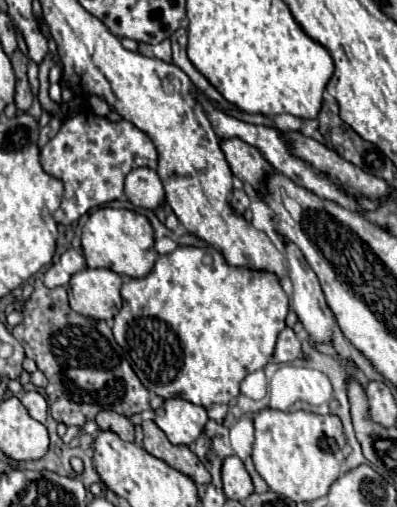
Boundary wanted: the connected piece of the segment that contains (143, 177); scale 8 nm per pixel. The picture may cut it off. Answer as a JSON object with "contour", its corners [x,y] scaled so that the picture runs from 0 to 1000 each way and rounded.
{"contour":[[[348,329],[317,345],[312,385],[332,404],[363,412],[393,412],[413,400],[413,369],[398,341],[378,329]]]}

